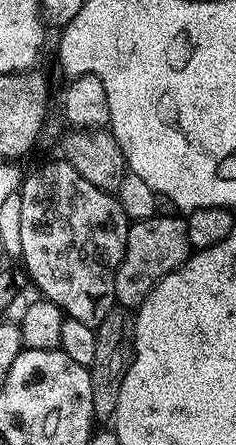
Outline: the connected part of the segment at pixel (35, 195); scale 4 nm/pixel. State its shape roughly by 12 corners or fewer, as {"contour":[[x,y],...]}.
{"contour":[[73,165],[28,174],[18,254],[66,318],[116,310],[129,220]]}

